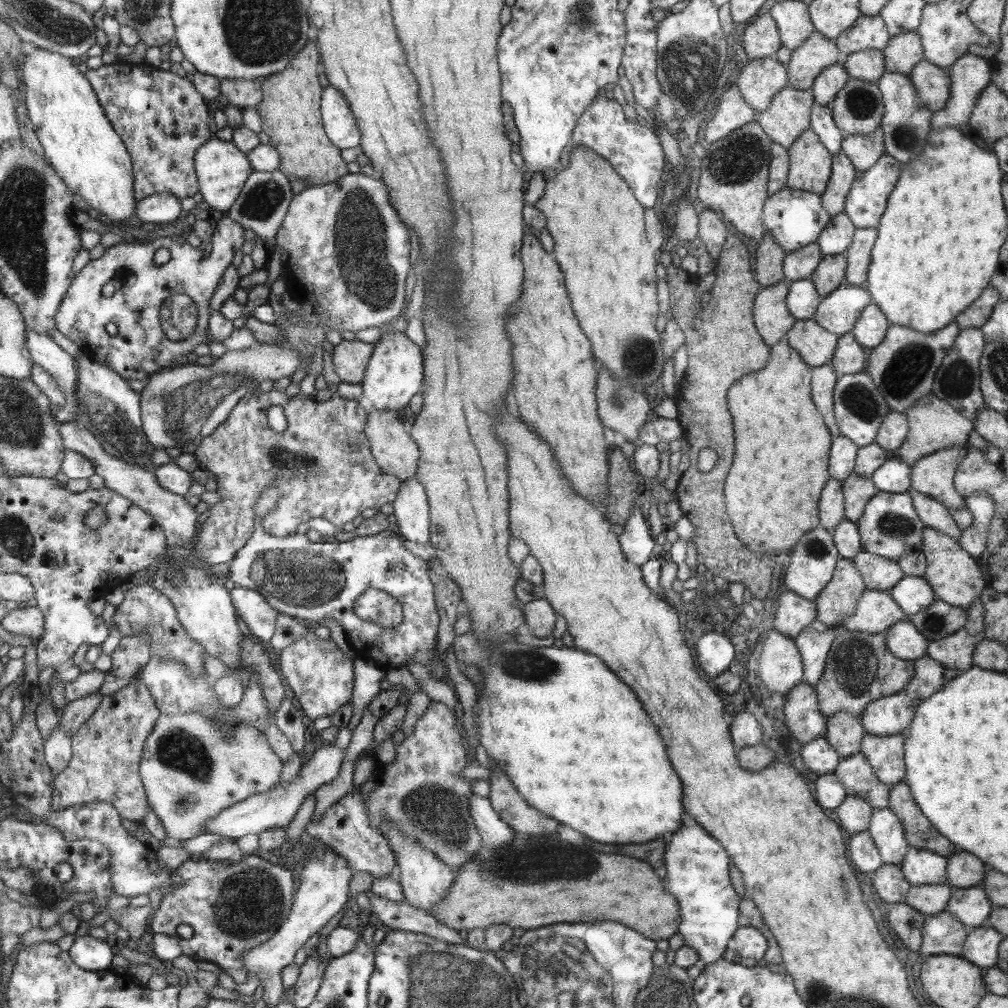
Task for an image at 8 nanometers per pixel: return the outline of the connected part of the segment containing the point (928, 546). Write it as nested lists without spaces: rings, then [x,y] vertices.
[[[925,527],[921,553],[927,560],[926,573],[923,577],[931,583],[937,599],[952,606],[964,607],[968,611],[975,601],[981,598],[988,583],[982,576],[977,560],[960,545],[957,539],[942,531]]]

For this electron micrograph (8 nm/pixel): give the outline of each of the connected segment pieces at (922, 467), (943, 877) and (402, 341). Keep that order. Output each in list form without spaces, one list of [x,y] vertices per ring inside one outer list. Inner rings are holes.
[[[952,446],[952,448],[934,452],[912,464],[912,490],[944,503],[952,512],[957,525],[964,531],[973,525],[973,513],[969,510],[965,497],[956,490],[954,478],[968,454],[969,448],[967,446]]]
[[[911,848],[905,854],[905,860],[900,867],[904,878],[916,885],[947,884],[948,864],[942,855],[934,851]]]
[[[386,331],[374,347],[369,366],[365,370],[365,378],[361,382],[363,396],[372,402],[374,409],[395,412],[404,409],[418,394],[422,382],[425,382],[423,350],[420,350],[405,332],[398,331]]]

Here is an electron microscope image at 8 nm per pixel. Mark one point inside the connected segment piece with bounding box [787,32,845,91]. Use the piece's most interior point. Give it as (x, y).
(818, 52)

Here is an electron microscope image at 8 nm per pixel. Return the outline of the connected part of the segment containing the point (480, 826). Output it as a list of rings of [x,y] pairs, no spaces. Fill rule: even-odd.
[[[472,792],[469,802],[470,813],[477,830],[481,833],[482,844],[496,848],[504,846],[513,839],[515,831],[497,815],[497,812],[494,812],[489,797],[484,798]]]

